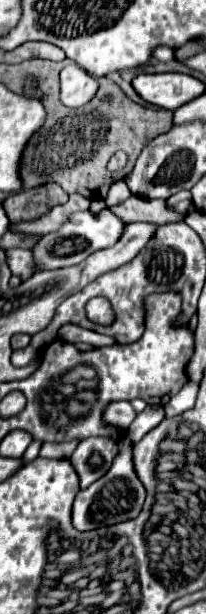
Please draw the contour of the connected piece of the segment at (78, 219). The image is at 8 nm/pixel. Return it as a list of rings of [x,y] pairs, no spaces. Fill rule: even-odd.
[[[102,209],[100,213],[78,211],[58,231],[42,235],[40,241],[32,247],[34,271],[48,271],[48,269],[60,269],[60,267],[78,265],[90,253],[94,253],[98,249],[112,247],[120,239],[122,229],[124,229],[124,223],[114,213],[110,213],[108,209]]]

